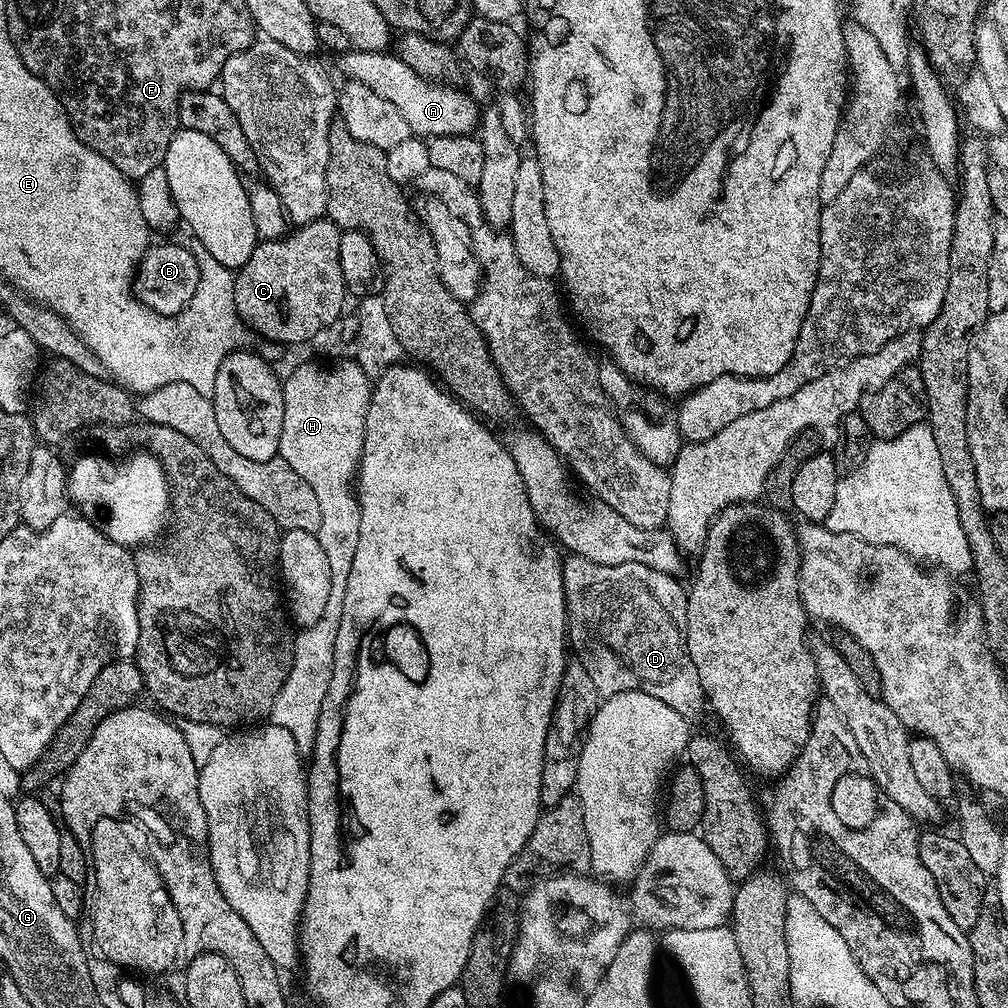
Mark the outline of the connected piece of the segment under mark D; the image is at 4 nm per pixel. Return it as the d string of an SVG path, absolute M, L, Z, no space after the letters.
M569 555L564 560L562 586L566 598L568 615L568 643L575 659L586 666L594 686L601 697L607 698L623 692L645 692L654 694L654 698L666 702L666 706L678 710L682 718L689 722L695 716L706 712L706 697L698 670L690 662L690 650L686 638L686 606L688 593L685 585L679 584L676 576L667 576L664 572L638 562L621 564L595 564L581 556Z

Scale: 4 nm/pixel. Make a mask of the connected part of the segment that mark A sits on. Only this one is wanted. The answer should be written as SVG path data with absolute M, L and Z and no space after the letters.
M349 50L339 57L340 68L348 80L362 82L370 86L378 98L386 98L402 118L406 118L409 129L417 137L429 136L466 136L477 127L481 109L464 92L448 88L447 83L424 80L417 72L410 70L399 56L391 51L357 52Z

